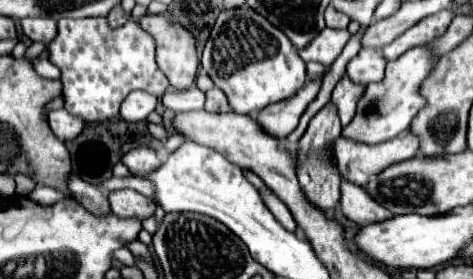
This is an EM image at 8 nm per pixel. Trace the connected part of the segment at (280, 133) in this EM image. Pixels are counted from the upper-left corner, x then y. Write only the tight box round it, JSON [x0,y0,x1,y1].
[255,78,321,140]

